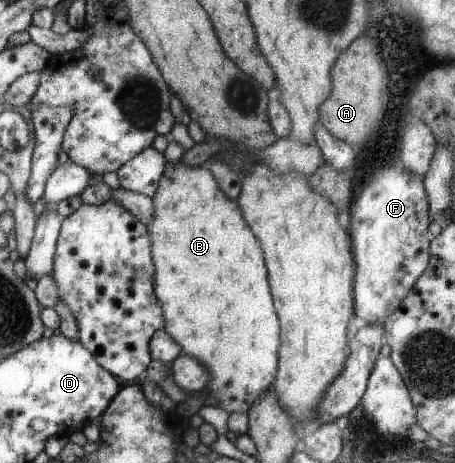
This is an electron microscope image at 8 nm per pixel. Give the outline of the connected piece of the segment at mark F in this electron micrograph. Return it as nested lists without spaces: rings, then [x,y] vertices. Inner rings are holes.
[[[398,163],[390,164],[380,166],[381,173],[375,175],[373,181],[369,179],[361,187],[361,193],[353,201],[351,213],[349,213],[347,233],[354,262],[353,315],[361,317],[367,324],[377,323],[377,321],[383,323],[385,317],[401,305],[401,301],[405,299],[405,295],[417,281],[417,277],[427,267],[428,245],[432,239],[427,231],[427,225],[430,222],[427,211],[429,203],[427,203],[422,179],[405,171],[405,168]]]

